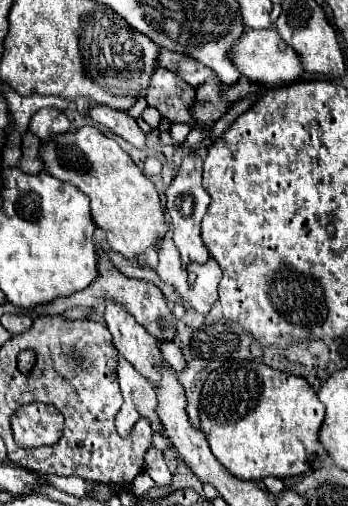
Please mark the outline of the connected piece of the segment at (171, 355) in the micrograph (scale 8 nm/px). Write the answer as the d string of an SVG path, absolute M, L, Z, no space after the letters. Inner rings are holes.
M170 341L170 343L160 343L160 351L162 351L162 355L164 355L164 359L166 359L166 363L170 365L170 369L174 369L176 373L178 371L182 371L184 367L184 359L182 359L182 353L180 353L180 349L178 349L178 345L174 343L174 341Z

